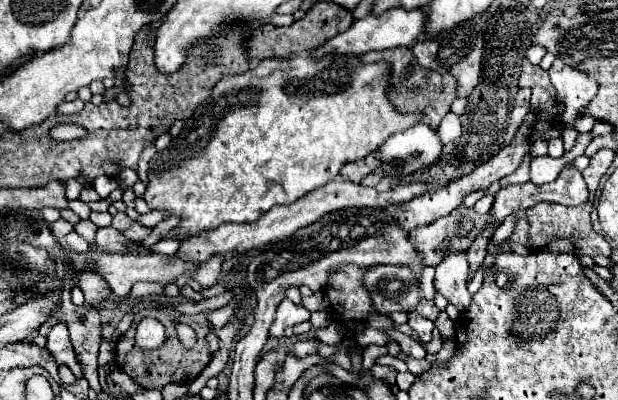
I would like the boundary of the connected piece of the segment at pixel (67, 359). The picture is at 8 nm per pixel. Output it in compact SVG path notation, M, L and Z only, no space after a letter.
M63 322L55 324L49 334L47 334L47 350L51 352L53 360L57 366L61 364L67 364L75 374L79 374L83 378L83 370L79 368L77 364L77 358L75 358L75 352L73 352L73 344L69 340L69 332L67 332L67 326Z

